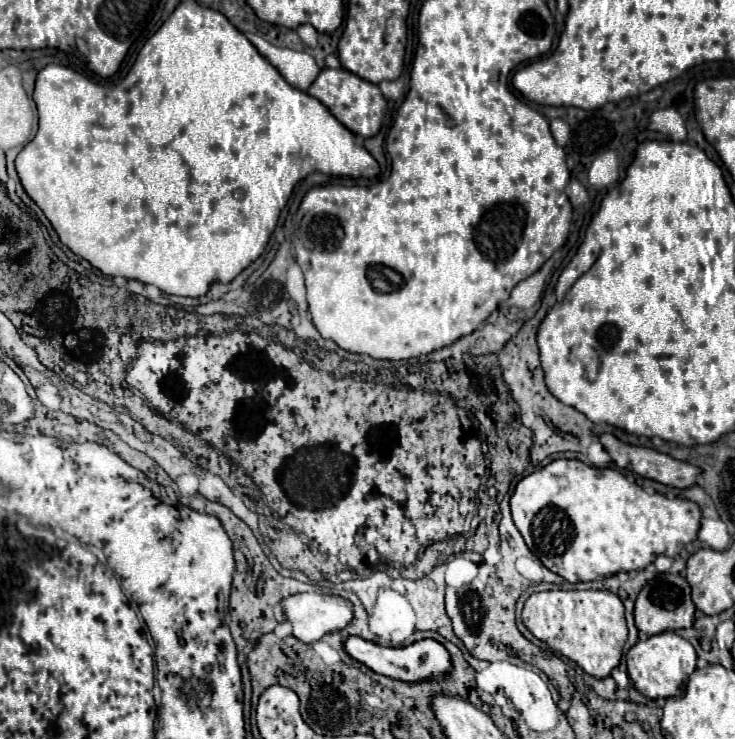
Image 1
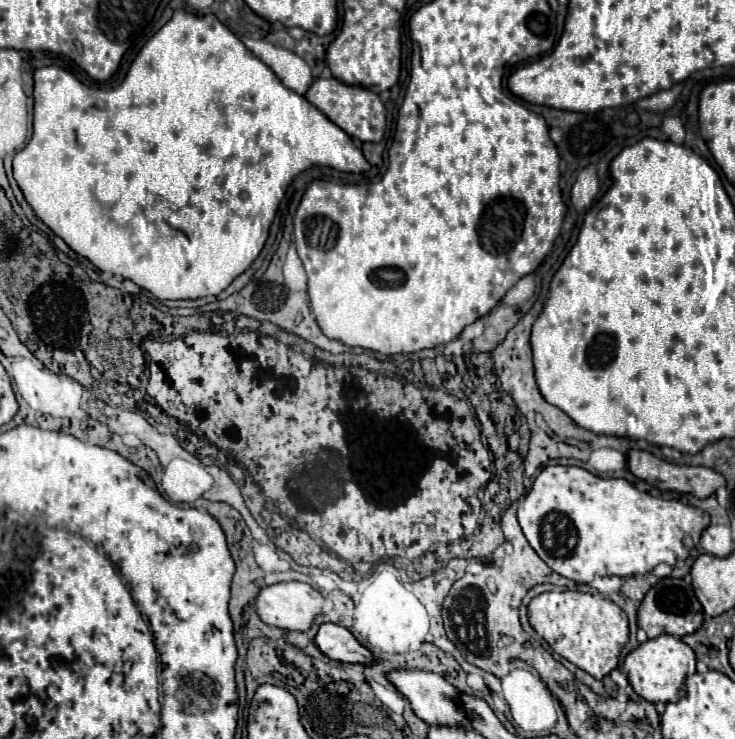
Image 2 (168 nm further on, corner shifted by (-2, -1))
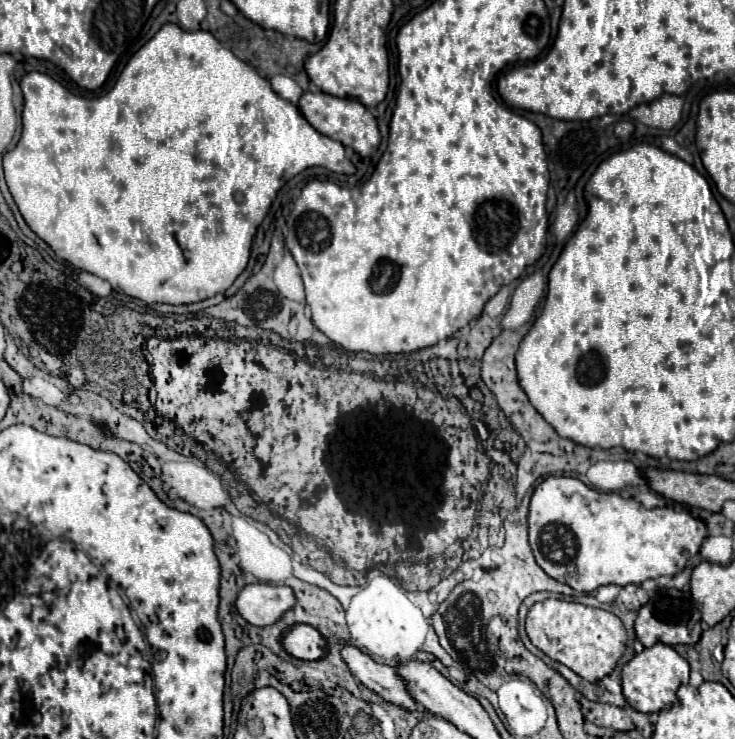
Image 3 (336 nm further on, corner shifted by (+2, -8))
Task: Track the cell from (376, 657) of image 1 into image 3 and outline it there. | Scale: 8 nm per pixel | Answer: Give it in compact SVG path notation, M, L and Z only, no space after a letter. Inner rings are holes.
M296 624L282 640L288 654L300 660L322 660L326 656L326 638L308 624Z

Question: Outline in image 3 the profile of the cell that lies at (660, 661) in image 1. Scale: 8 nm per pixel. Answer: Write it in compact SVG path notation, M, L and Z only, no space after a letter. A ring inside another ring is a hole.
M658 642L652 648L646 648L644 652L636 654L628 664L624 664L622 692L634 710L646 712L646 714L660 712L678 702L676 690L680 684L688 684L688 674L690 674L688 660L682 658L672 646Z

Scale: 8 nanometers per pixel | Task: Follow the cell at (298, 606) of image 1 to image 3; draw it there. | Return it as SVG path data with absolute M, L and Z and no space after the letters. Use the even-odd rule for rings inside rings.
M250 584L236 600L240 616L254 626L270 626L278 622L296 604L296 594L290 586Z

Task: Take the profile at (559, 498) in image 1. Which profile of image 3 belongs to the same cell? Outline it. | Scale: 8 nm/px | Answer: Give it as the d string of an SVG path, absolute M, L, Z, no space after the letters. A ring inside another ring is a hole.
M548 476L546 480L542 480L536 488L534 488L534 494L532 494L532 500L530 500L530 510L528 510L528 540L530 540L530 546L532 546L532 552L534 552L534 558L538 562L538 566L548 574L552 576L554 580L562 582L562 584L568 584L570 588L578 590L578 592L592 592L604 584L618 584L618 586L626 586L626 584L642 584L644 580L648 578L658 578L658 576L674 576L678 574L686 560L696 554L700 550L700 544L702 540L708 536L706 532L706 524L698 518L694 518L692 514L686 514L686 512L676 512L672 506L664 506L660 508L644 508L640 502L636 502L634 498L622 498L620 494L616 492L598 492L598 490L592 490L588 488L582 480L578 478L570 478L570 476Z

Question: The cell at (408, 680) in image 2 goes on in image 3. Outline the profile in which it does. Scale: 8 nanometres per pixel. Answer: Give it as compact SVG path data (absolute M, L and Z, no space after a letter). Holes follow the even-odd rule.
M344 644L342 656L350 668L350 672L372 692L382 696L390 704L398 704L400 708L418 708L414 700L410 700L410 692L406 692L406 684L402 684L402 676L394 672L392 666L388 664L378 664L374 662L368 654L360 652L358 648Z

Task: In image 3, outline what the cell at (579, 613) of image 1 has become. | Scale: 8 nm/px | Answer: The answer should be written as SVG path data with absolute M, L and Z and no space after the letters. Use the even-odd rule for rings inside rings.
M566 600L536 602L526 616L526 632L530 642L546 656L592 684L608 676L626 650L626 630L616 614Z

